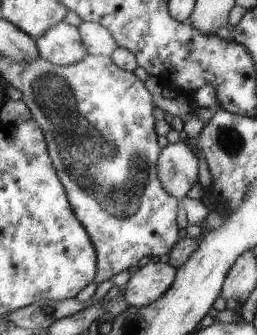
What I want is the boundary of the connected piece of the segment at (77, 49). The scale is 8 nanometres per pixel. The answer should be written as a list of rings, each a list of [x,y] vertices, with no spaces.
[[[65,21],[47,29],[47,33],[37,39],[37,49],[40,56],[55,65],[71,65],[90,55],[79,29]]]

